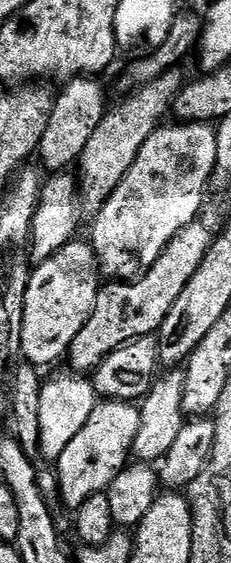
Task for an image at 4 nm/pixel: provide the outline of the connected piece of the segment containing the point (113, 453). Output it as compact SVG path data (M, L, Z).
M101 399L96 403L94 410L90 410L90 418L86 418L86 426L82 426L82 430L74 434L70 446L66 446L66 450L62 450L62 454L54 461L58 496L59 499L64 499L66 507L77 510L92 495L107 493L110 482L114 482L114 478L118 478L120 471L130 463L139 425L140 409L135 403L122 399Z

